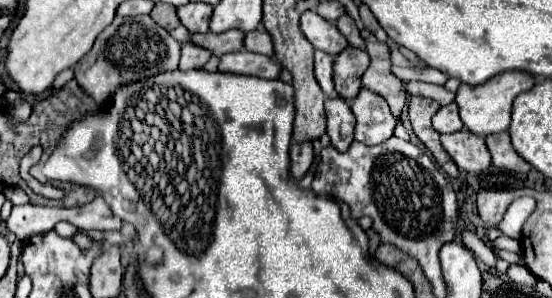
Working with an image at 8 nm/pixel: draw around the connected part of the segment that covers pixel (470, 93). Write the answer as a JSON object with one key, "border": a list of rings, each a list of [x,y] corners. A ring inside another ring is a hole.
{"border":[[[498,73],[496,77],[492,77],[492,81],[474,87],[462,83],[456,91],[456,103],[460,105],[460,119],[464,121],[464,127],[476,135],[508,131],[514,99],[520,93],[532,89],[534,83],[536,77],[528,77],[528,73]]]}

